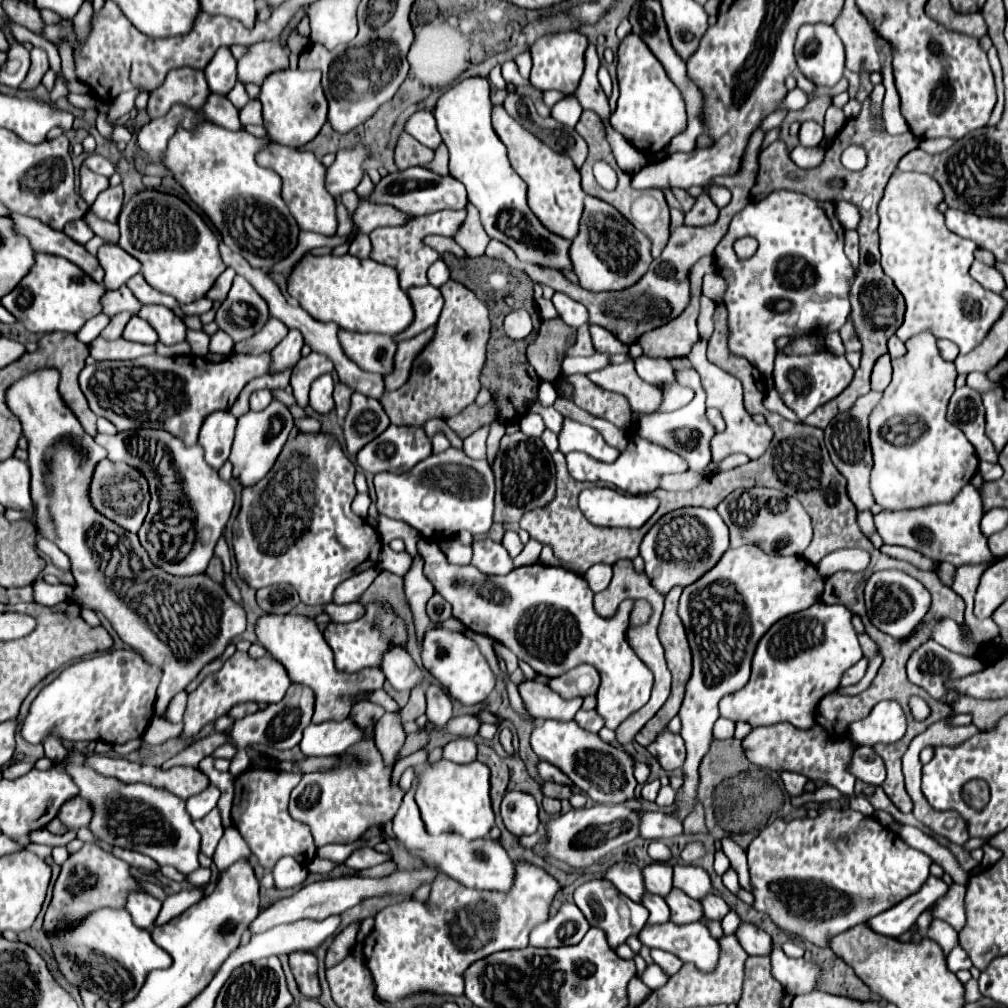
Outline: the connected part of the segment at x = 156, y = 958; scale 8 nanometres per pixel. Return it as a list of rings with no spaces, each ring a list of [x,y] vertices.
[[[99,908],[91,914],[87,914],[85,918],[81,918],[79,922],[75,922],[73,926],[47,934],[47,940],[53,948],[53,956],[57,960],[59,972],[65,976],[65,980],[77,988],[85,986],[87,990],[101,994],[101,998],[105,998],[105,1000],[121,1000],[121,1002],[133,1000],[137,996],[137,992],[141,990],[145,976],[151,970],[169,968],[169,964],[171,964],[171,956],[153,942],[151,934],[147,930],[141,930],[133,924],[133,920],[125,908]]]

